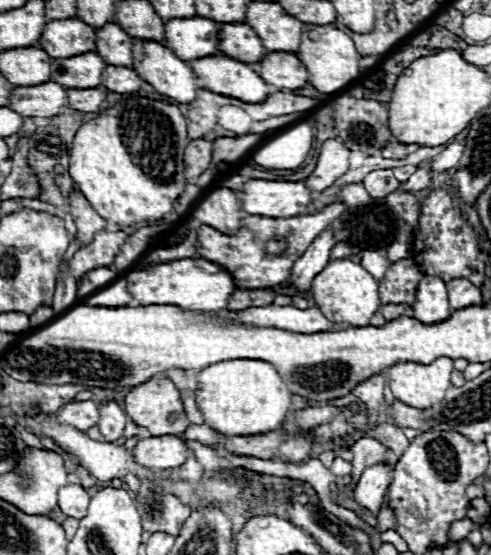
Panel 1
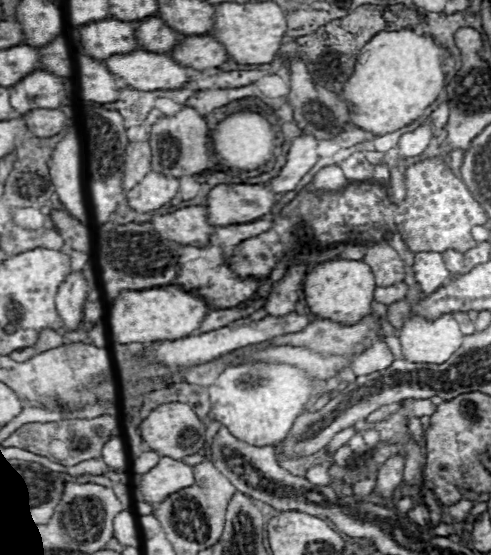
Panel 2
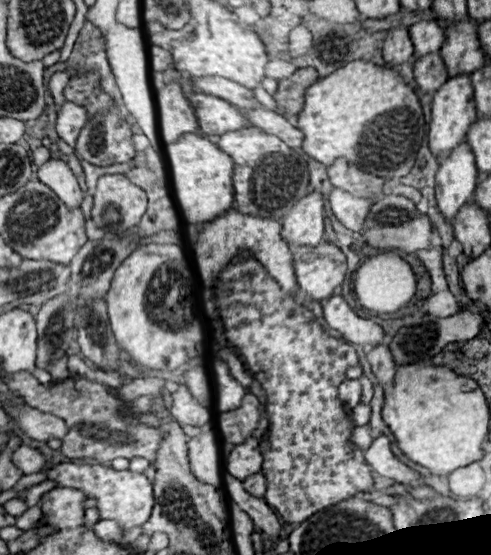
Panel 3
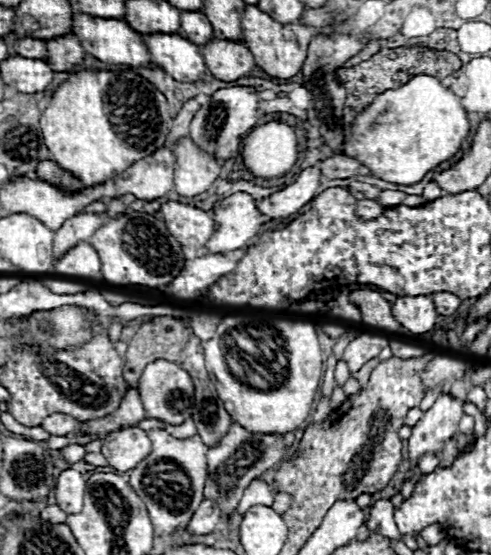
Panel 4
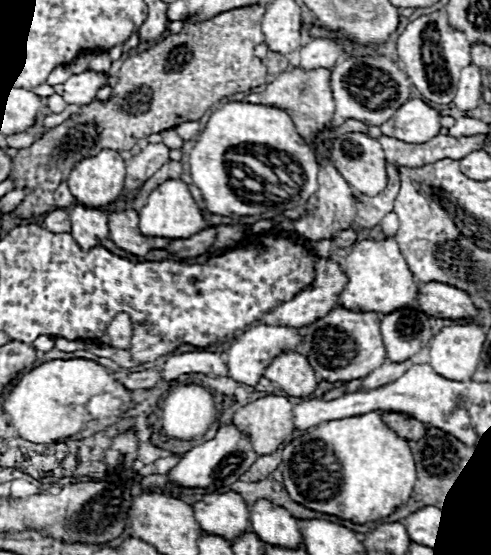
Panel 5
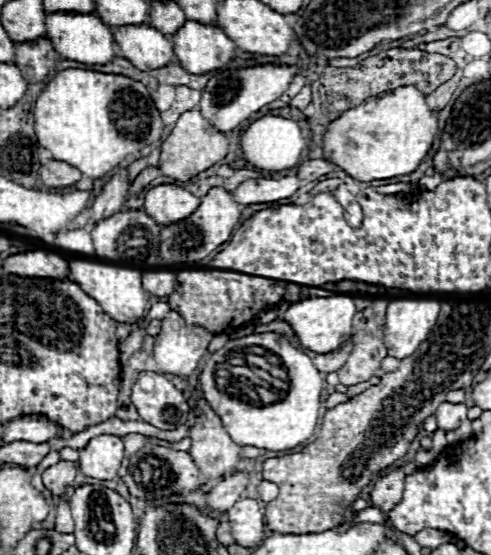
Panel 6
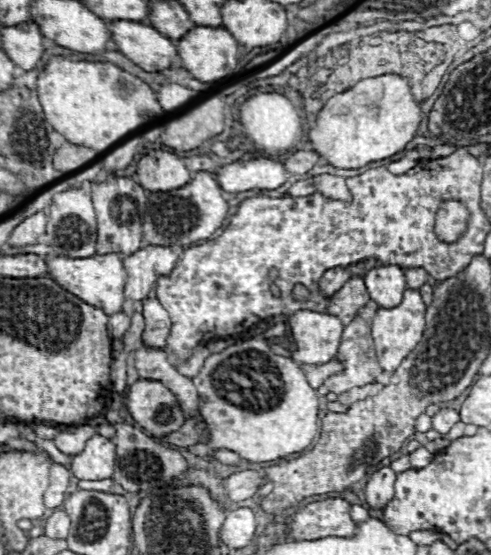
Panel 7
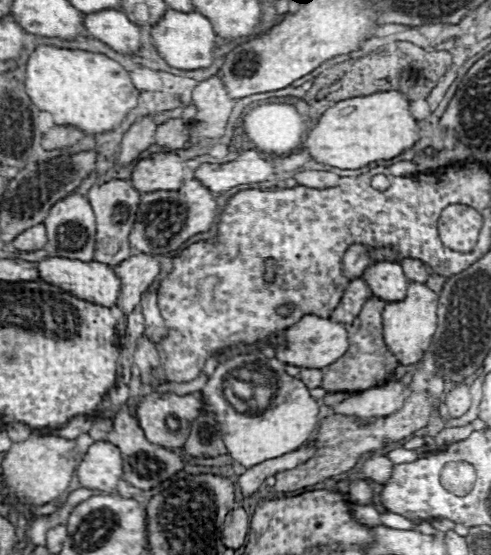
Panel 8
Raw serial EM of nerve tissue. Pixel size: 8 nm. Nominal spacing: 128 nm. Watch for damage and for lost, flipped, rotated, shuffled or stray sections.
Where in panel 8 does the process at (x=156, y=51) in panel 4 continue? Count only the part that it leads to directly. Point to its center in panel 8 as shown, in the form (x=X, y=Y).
(x=110, y=27)

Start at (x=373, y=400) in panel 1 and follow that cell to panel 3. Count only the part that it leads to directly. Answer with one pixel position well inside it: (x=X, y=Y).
(x=186, y=410)

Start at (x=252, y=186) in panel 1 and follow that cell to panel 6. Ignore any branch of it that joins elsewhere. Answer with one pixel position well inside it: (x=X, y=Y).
(x=212, y=224)

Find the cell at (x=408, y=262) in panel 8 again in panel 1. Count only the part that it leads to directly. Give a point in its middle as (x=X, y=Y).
(x=460, y=294)

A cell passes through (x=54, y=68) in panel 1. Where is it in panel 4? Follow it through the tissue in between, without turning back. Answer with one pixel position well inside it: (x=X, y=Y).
(x=35, y=49)

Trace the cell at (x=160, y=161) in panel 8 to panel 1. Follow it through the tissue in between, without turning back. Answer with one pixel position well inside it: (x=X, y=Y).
(x=219, y=208)

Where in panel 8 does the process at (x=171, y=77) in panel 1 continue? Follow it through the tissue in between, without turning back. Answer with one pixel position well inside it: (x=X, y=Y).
(x=38, y=11)

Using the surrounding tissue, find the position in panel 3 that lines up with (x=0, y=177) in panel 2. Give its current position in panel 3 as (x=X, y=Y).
(x=341, y=25)

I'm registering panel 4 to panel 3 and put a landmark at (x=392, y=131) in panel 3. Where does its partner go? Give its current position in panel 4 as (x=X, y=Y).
(x=128, y=112)

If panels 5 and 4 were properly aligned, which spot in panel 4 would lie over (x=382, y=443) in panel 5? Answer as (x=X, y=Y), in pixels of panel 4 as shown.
(x=76, y=146)

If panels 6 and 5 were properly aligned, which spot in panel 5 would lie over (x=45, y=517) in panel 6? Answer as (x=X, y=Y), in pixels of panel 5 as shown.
(x=490, y=77)

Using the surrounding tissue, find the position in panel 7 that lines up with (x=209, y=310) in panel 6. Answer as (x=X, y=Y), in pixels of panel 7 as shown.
(x=201, y=311)

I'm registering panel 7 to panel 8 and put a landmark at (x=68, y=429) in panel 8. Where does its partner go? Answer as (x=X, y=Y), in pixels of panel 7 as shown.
(x=61, y=426)

